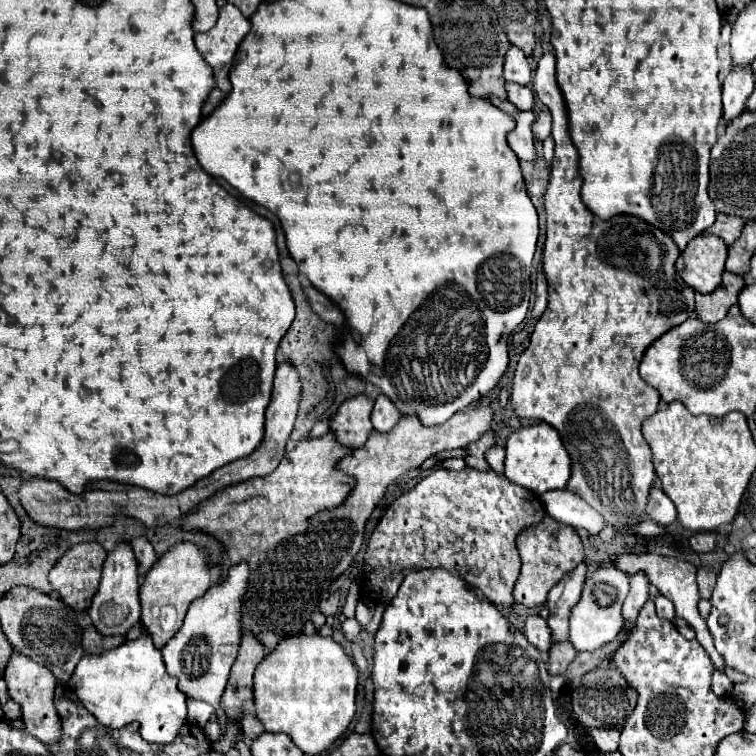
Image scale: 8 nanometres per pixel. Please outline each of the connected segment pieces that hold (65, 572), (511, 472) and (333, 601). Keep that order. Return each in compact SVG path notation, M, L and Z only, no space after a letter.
M85 542L85 544L75 544L71 550L67 550L67 554L53 566L53 570L49 572L49 582L53 586L53 590L59 594L59 598L63 602L67 602L67 606L71 606L73 610L83 610L89 608L93 594L99 588L99 580L101 580L101 568L103 562L107 558L107 552L101 544L97 542Z
M543 422L513 432L505 442L505 476L513 484L525 486L533 494L563 490L567 478L571 476L571 460L559 438L559 432Z
M332 593L327 600L323 600L321 604L319 604L319 612L323 614L323 616L337 616L339 614L339 594Z

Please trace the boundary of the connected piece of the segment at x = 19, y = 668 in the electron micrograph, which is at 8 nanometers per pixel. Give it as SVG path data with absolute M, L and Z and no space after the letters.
M13 654L7 668L5 668L5 682L9 686L9 696L21 706L21 720L25 722L25 732L35 736L45 746L57 744L61 736L61 718L53 704L53 690L55 690L55 676L51 670L31 662L31 658L23 658L23 654Z

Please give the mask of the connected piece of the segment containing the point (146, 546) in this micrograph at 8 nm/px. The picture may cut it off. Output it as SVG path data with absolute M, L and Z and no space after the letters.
M139 536L139 538L131 540L131 548L133 548L135 560L137 560L137 566L139 566L139 574L147 574L157 560L151 542L145 536Z

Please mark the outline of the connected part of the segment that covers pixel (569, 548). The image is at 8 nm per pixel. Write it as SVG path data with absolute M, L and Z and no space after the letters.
M545 516L545 520L541 524L537 524L535 528L527 528L519 534L517 540L517 550L521 554L521 574L519 580L515 584L515 602L523 604L527 608L535 608L535 606L543 606L547 600L549 590L571 570L575 570L575 566L585 558L583 556L583 542L577 536L577 532L571 526L559 524L557 520L553 520L551 516Z

